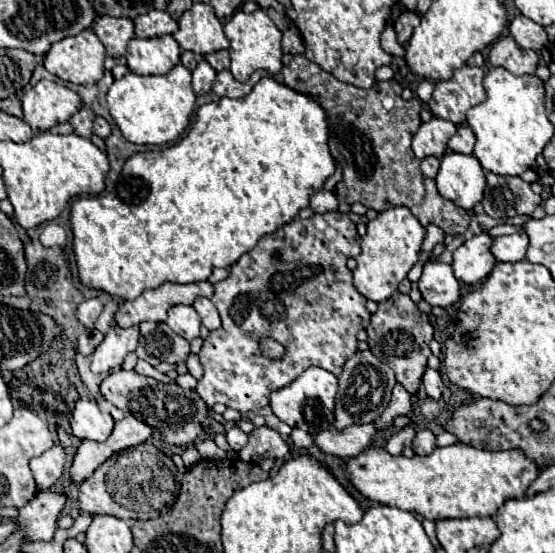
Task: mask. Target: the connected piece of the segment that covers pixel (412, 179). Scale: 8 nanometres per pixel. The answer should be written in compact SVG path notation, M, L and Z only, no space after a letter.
M284 54L282 58L282 80L296 92L314 94L328 112L332 142L330 150L332 156L344 166L342 180L334 188L334 194L340 202L360 202L376 212L384 212L392 206L408 206L422 226L436 224L450 236L458 236L468 230L468 212L450 200L444 200L436 190L436 182L422 176L420 160L410 156L410 138L422 124L422 102L418 98L402 100L402 86L396 80L376 82L370 90L356 88L352 84L340 82L330 72L324 72L306 56L294 54Z

